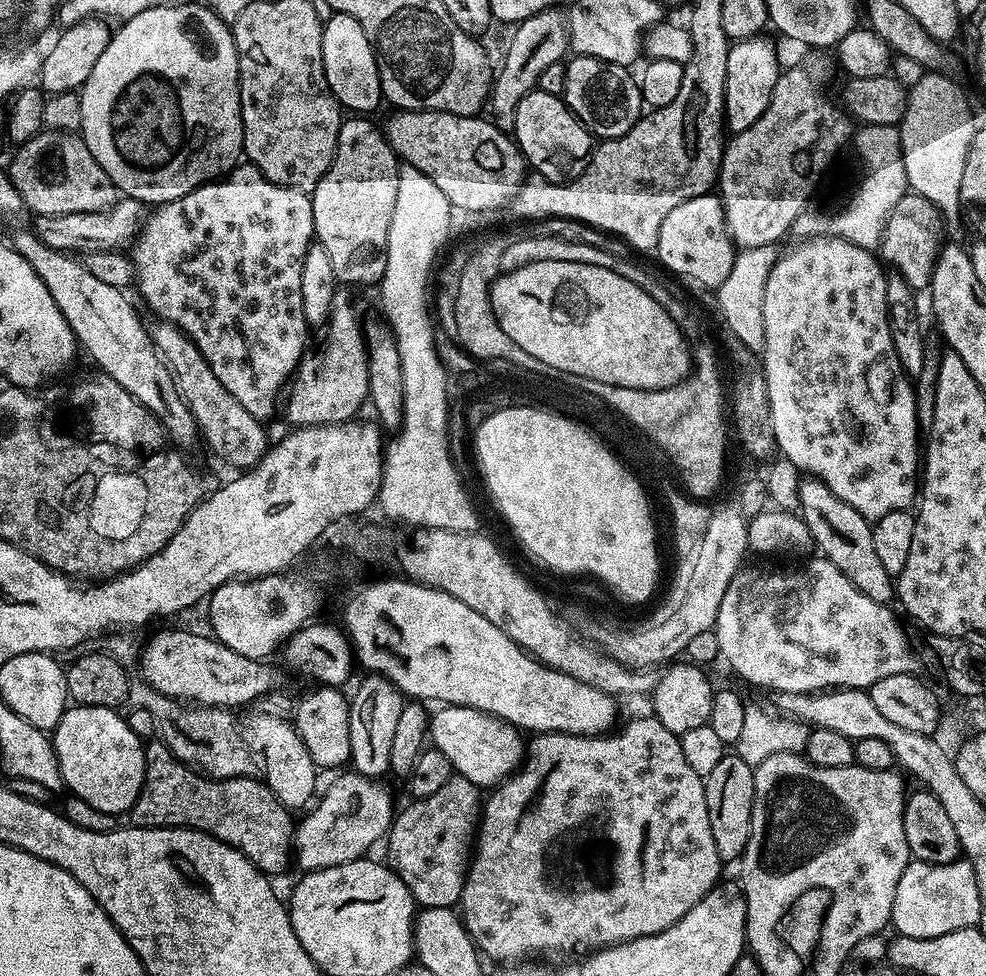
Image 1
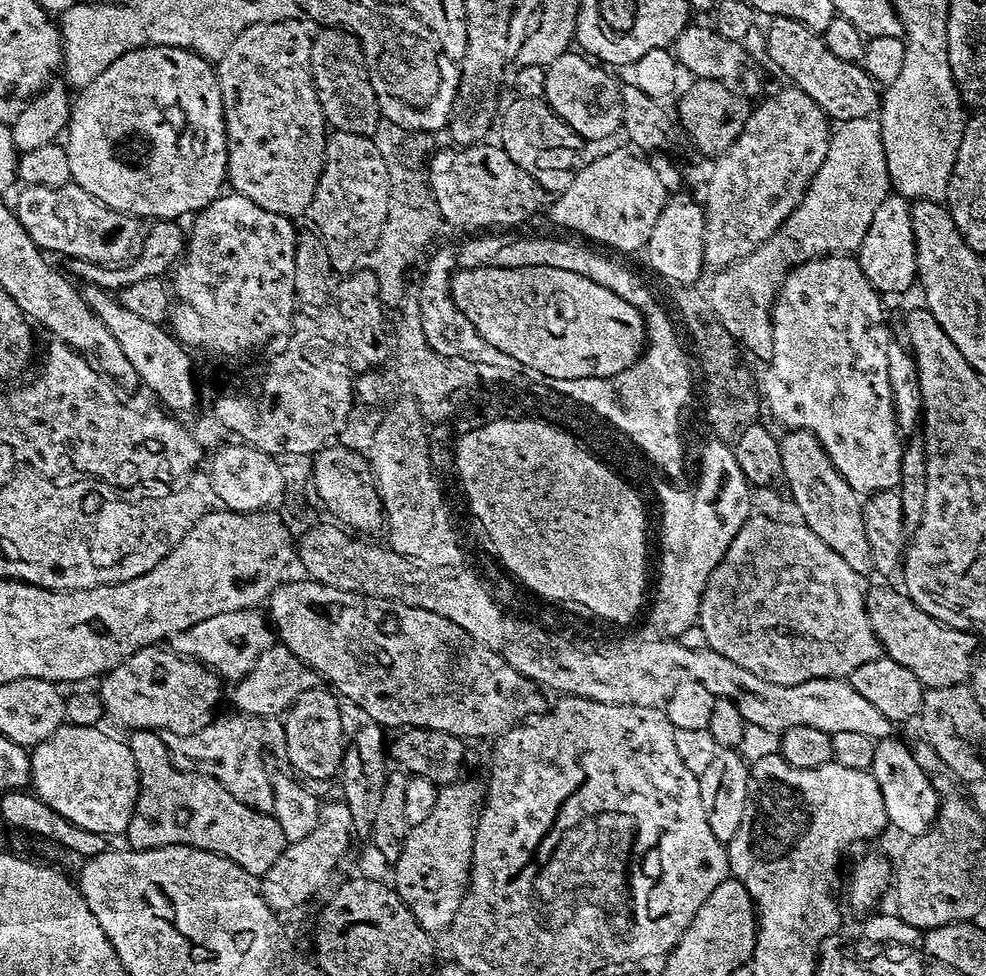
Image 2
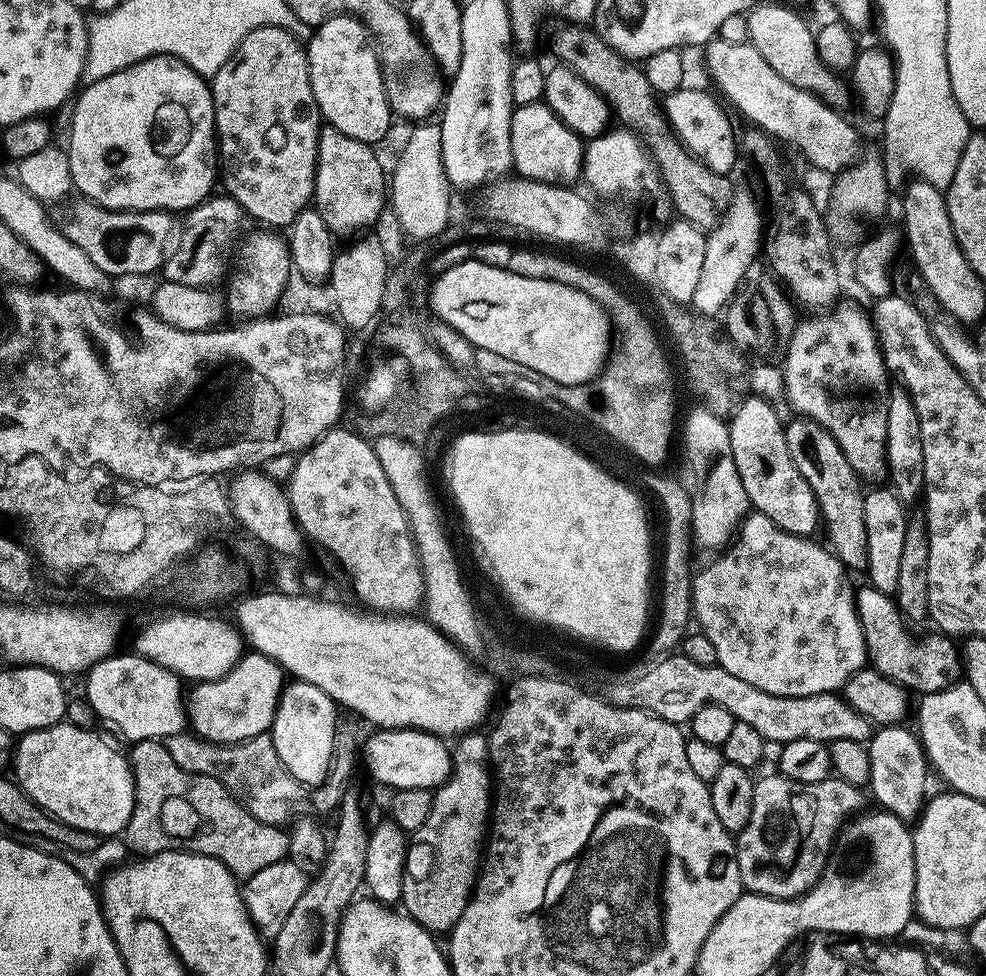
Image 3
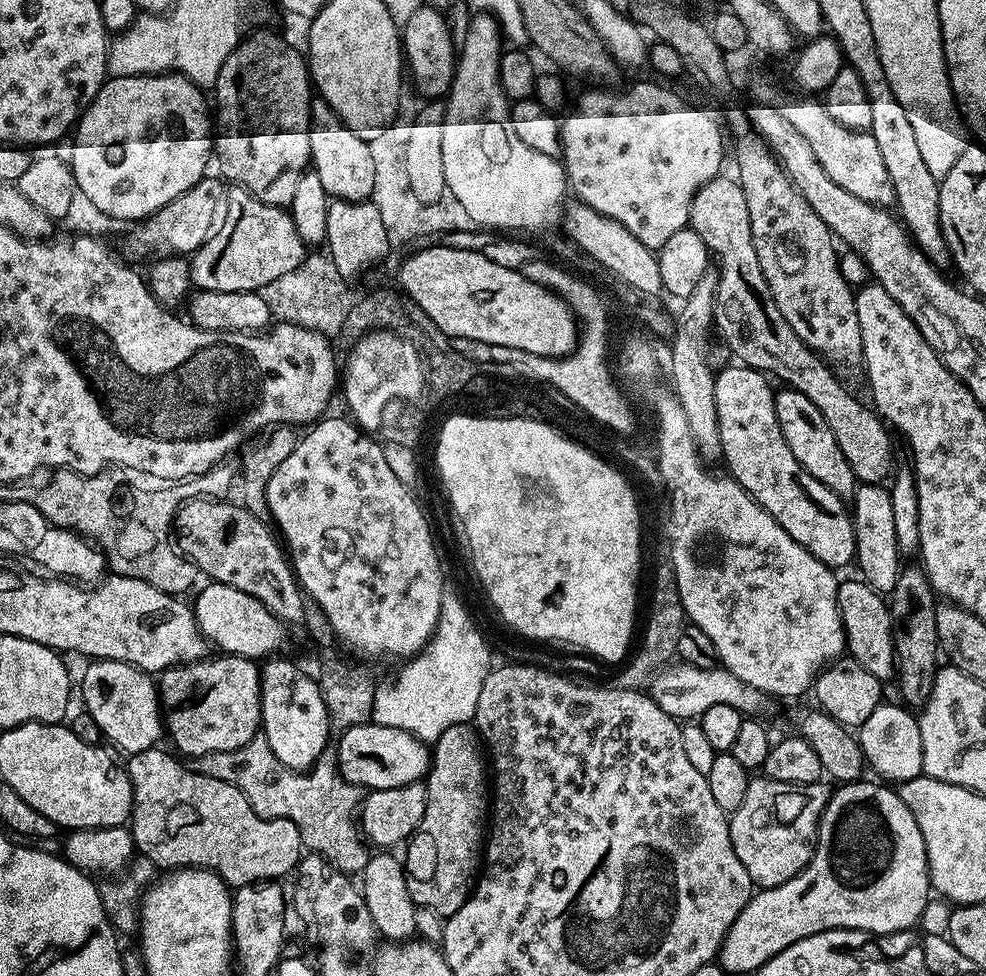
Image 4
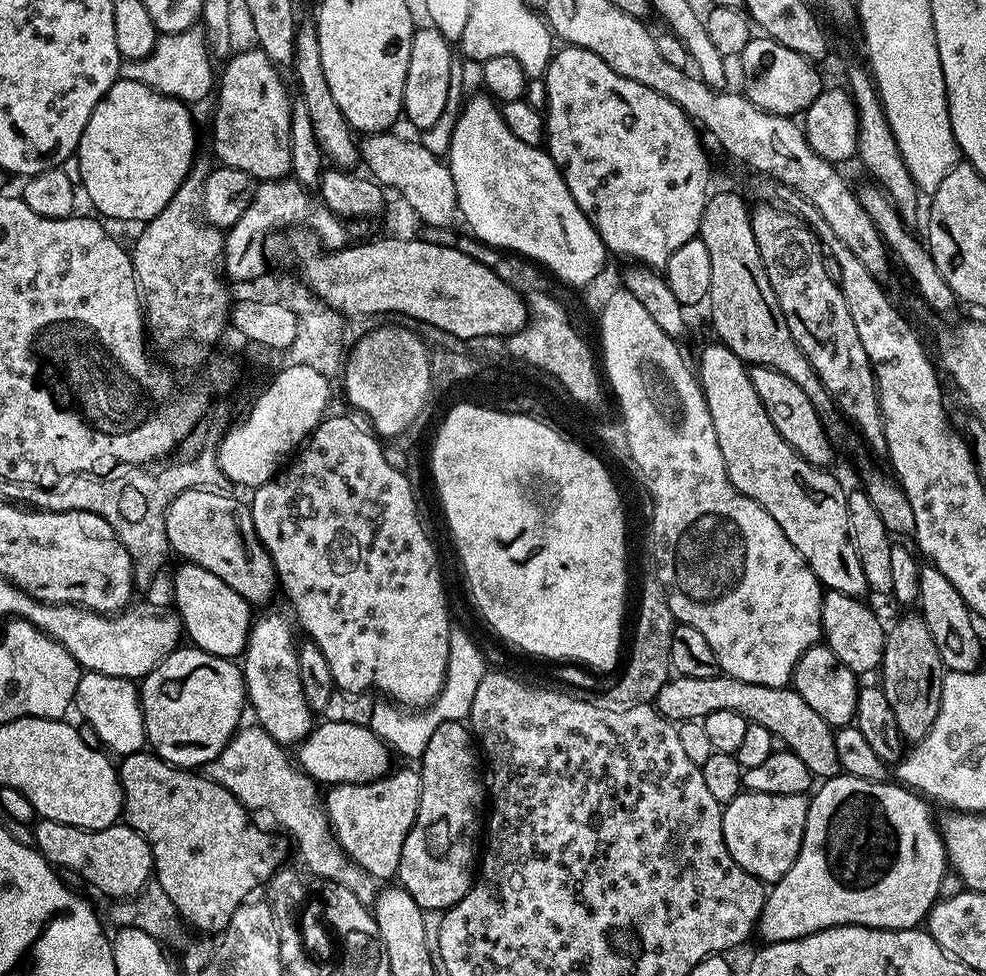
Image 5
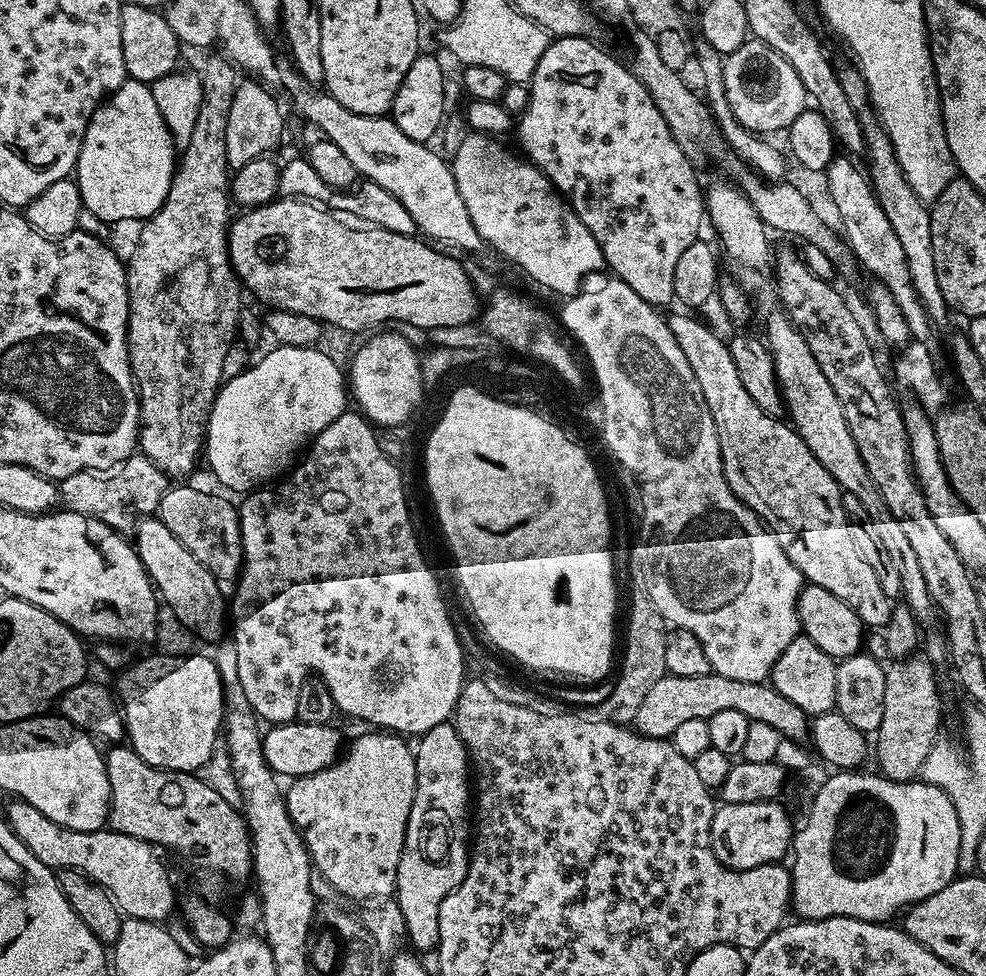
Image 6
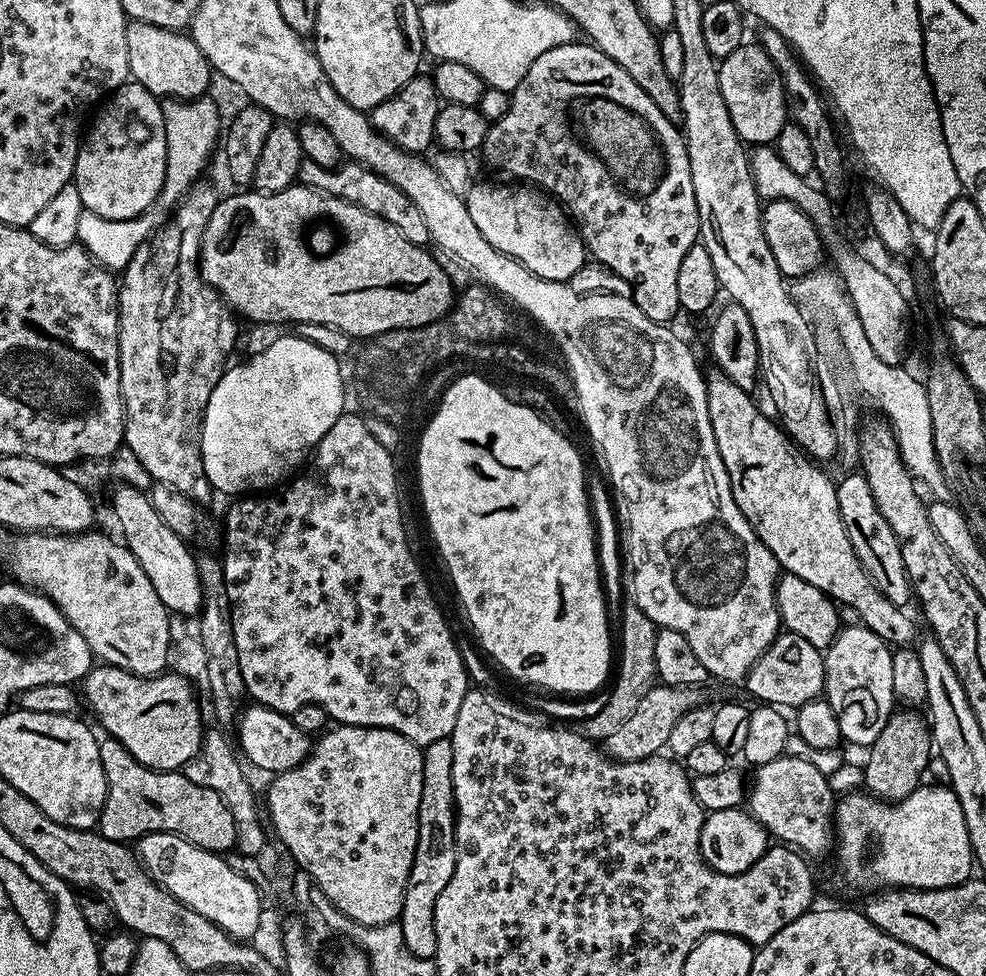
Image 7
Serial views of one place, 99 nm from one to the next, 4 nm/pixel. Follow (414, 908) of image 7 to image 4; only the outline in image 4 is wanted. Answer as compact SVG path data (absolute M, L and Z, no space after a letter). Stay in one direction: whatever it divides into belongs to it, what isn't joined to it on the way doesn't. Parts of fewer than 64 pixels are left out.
M471 723L452 726L437 738L430 752L426 783L426 814L407 841L408 853L402 856L404 877L410 898L421 909L429 908L440 918L447 918L462 907L474 887L474 877L482 864L486 817L490 812L486 749Z

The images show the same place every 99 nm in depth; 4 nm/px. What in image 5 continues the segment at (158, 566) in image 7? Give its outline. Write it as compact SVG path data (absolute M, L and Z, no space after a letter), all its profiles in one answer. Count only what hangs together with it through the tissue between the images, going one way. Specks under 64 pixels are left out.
M187 562L181 563L179 566L181 568L175 570L173 575L174 611L180 617L180 623L187 639L189 636L192 639L189 641L195 647L215 656L239 657L248 644L248 632L252 629L254 619L254 612L248 601L242 598L242 594L230 590L230 586L226 586L226 582L222 582L222 578L214 578L214 574L210 574L210 570L202 570L202 566Z

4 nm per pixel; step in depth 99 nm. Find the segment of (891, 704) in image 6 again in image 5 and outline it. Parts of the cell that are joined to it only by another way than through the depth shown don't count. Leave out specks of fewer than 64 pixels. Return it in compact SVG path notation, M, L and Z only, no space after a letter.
M919 613L904 615L896 625L887 629L885 637L880 687L894 711L895 721L905 741L916 744L930 726L934 726L934 718L938 718L938 702L942 698L942 678L946 669L938 654L938 646L934 646L934 638L930 638L930 630Z

